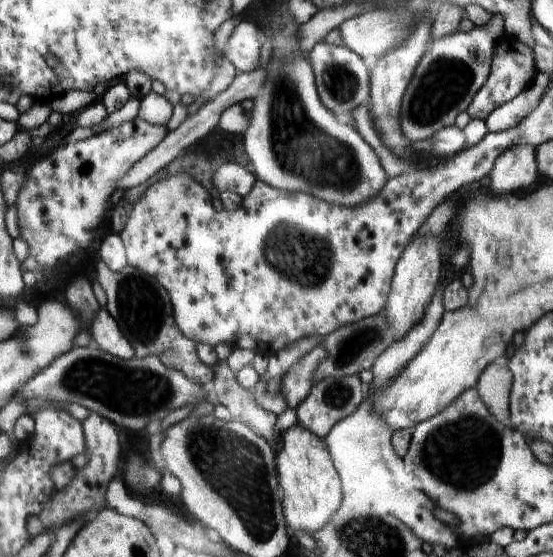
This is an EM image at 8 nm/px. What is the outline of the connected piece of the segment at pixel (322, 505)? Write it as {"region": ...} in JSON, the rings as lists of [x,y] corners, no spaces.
{"region":[[[294,425],[279,436],[278,473],[285,490],[286,523],[295,531],[312,534],[322,529],[341,509],[344,500],[341,476],[333,464],[326,443],[315,433]]]}

